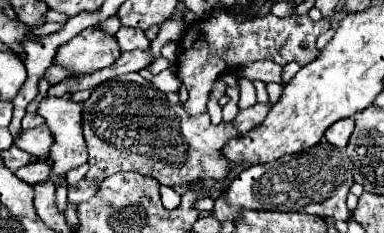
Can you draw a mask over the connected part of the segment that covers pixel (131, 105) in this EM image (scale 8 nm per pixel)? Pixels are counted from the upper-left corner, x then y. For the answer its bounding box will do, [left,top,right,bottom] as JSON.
[83,73,237,187]

